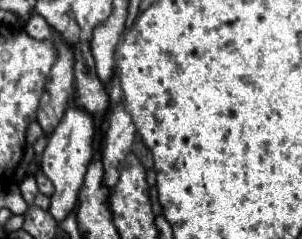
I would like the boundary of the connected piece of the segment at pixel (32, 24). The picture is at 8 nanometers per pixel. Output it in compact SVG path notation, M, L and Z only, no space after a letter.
M33 16L33 18L27 22L25 30L27 30L27 34L29 34L31 38L35 38L35 40L47 40L47 38L51 38L51 26L49 26L41 16Z

